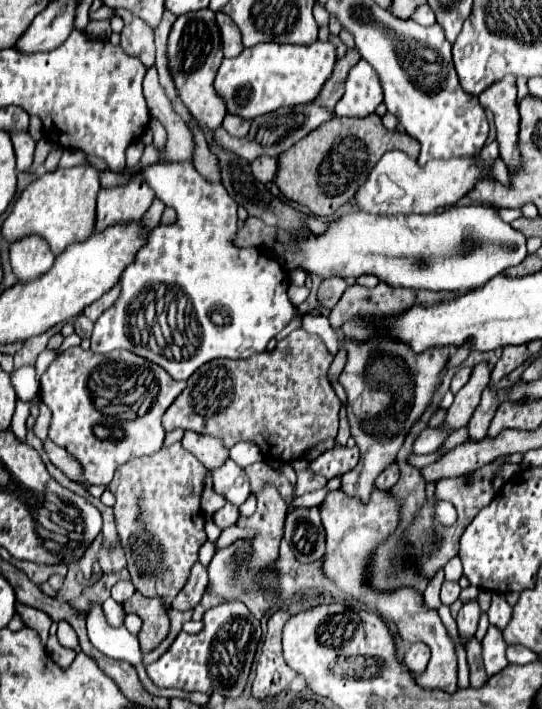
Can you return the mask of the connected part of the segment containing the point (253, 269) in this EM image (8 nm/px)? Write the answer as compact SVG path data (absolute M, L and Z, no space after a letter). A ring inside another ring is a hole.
M191 162L155 164L141 170L141 174L155 190L157 198L165 206L177 210L177 222L151 230L147 246L139 250L137 260L121 276L121 294L117 302L95 322L91 350L99 354L131 350L141 358L159 364L163 370L167 370L167 374L171 374L173 380L187 380L199 366L215 358L239 360L265 352L269 340L275 338L297 316L297 308L287 298L289 276L277 262L271 262L263 250L233 246L237 232L235 200L227 194L227 190L223 190L221 184L207 182ZM163 330L171 334L171 346L167 348L167 344L161 344L159 352L159 334L163 336Z

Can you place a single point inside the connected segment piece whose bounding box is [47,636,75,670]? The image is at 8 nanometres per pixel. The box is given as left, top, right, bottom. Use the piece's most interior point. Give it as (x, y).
(62, 656)

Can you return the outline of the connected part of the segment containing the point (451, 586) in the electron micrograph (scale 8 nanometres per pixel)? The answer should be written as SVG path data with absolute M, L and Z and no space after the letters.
M443 582L443 588L441 588L441 602L443 602L445 606L451 606L451 604L459 598L459 592L461 592L459 584L455 584L455 582Z

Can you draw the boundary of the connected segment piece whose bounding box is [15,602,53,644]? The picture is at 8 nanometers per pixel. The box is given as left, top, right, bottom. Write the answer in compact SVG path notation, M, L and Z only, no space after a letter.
M19 602L16 603L15 610L17 610L17 614L21 616L21 620L23 620L23 624L25 624L27 628L33 628L33 630L39 632L41 642L45 644L45 642L47 642L47 636L49 636L49 628L51 628L53 622L51 618L43 611L23 605Z

